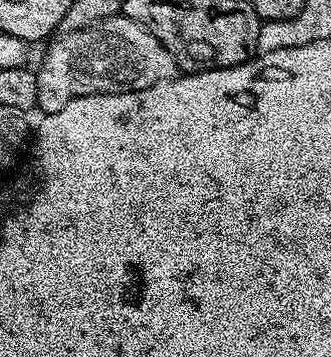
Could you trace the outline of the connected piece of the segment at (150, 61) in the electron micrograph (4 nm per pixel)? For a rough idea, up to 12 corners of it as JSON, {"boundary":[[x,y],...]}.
{"boundary":[[124,16],[54,37],[36,109],[135,92],[179,74]]}

